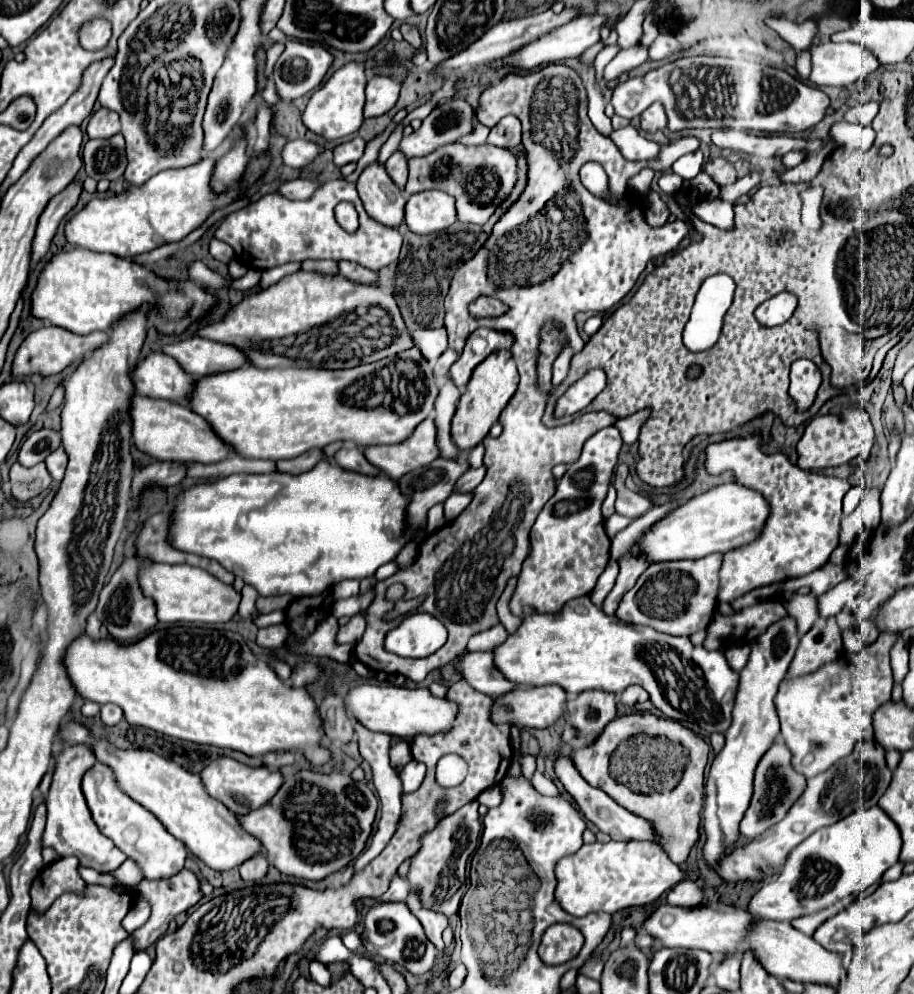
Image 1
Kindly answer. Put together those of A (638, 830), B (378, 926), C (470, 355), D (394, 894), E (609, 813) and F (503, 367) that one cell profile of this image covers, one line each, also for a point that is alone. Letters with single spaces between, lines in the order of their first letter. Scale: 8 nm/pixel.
A E
B
C
D
F

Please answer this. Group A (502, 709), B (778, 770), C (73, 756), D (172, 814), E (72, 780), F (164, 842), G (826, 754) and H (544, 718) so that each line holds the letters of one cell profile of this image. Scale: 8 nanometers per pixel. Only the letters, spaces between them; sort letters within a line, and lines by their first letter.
A H
B
C E
D
F
G

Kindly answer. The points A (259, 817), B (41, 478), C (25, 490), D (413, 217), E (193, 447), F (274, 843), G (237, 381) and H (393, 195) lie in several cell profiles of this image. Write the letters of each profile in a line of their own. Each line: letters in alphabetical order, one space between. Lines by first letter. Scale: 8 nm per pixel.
A F
B C
D
E
G
H

